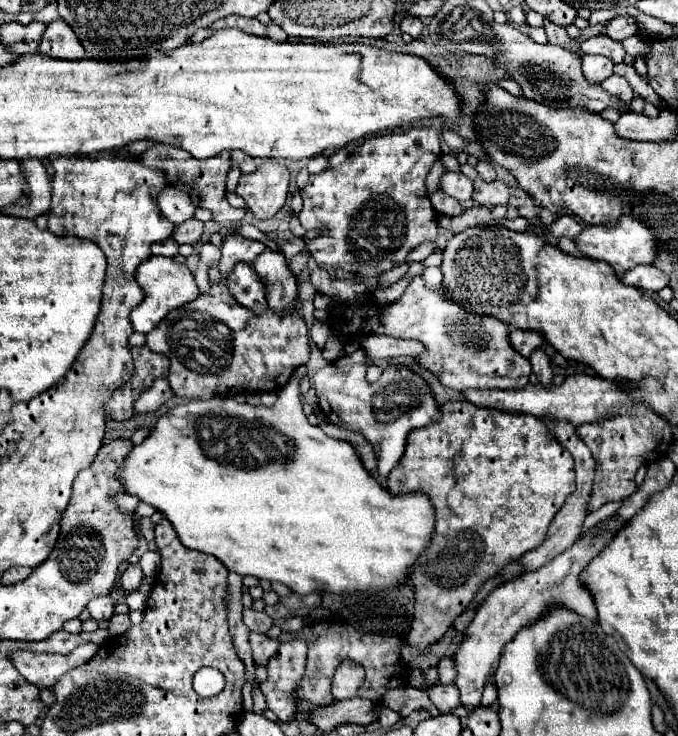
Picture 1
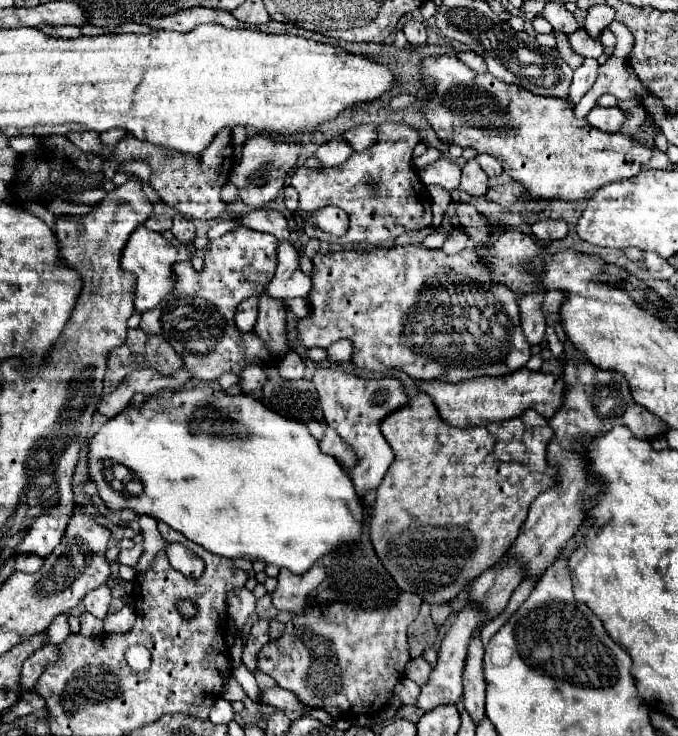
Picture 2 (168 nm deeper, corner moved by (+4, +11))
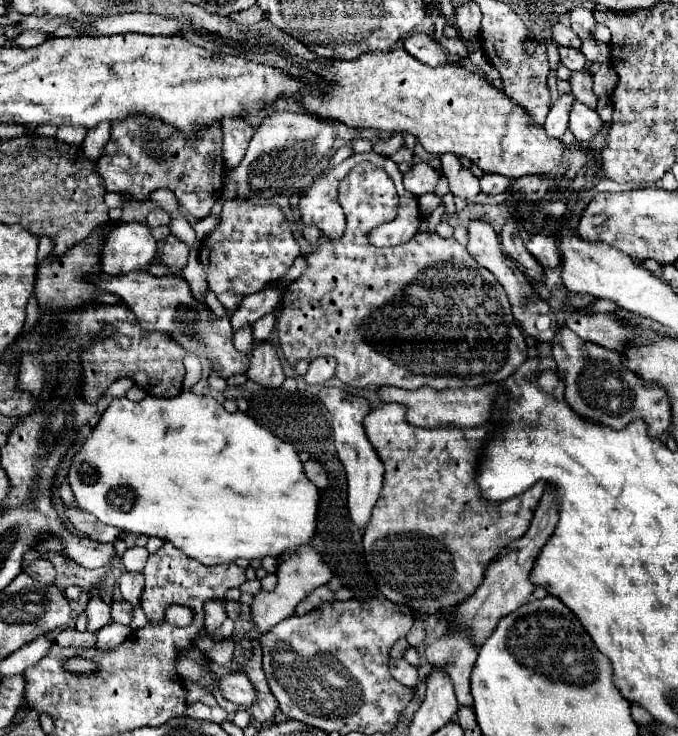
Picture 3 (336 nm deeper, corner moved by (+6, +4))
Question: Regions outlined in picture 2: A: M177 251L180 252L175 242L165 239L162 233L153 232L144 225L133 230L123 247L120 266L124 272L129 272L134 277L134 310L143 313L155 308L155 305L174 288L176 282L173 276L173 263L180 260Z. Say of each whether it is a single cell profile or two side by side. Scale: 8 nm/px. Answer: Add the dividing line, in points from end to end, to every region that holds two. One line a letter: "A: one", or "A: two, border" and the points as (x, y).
A: one

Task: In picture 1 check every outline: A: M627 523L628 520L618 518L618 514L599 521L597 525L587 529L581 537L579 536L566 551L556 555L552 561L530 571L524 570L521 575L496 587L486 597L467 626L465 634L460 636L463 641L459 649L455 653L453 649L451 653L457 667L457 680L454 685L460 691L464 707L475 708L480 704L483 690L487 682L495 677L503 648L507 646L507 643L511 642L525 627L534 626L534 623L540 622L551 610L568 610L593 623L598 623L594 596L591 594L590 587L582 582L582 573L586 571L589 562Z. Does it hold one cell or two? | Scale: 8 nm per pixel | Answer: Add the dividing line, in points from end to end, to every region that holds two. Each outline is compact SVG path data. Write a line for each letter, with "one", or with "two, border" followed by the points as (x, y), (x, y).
A: one

